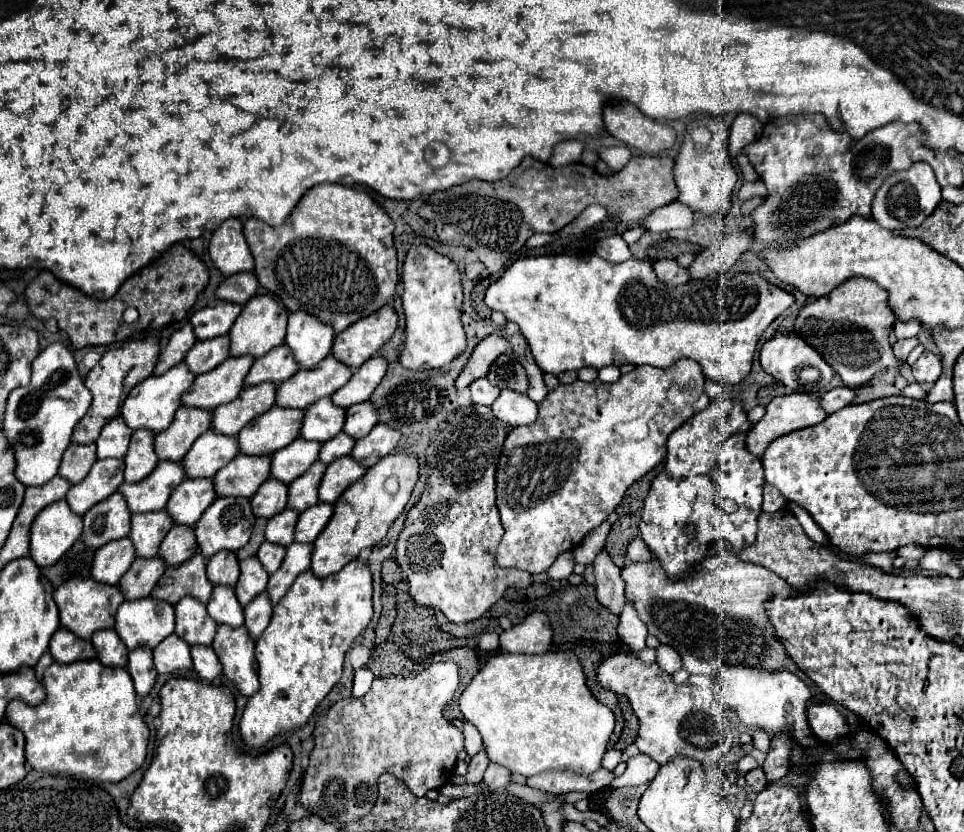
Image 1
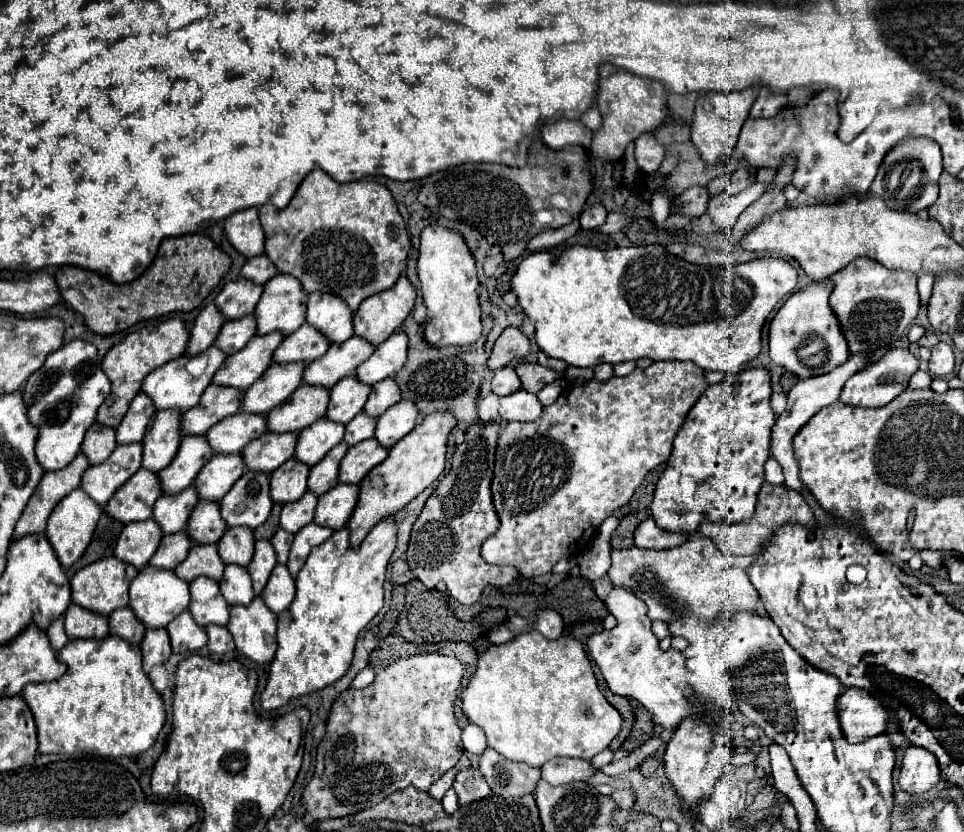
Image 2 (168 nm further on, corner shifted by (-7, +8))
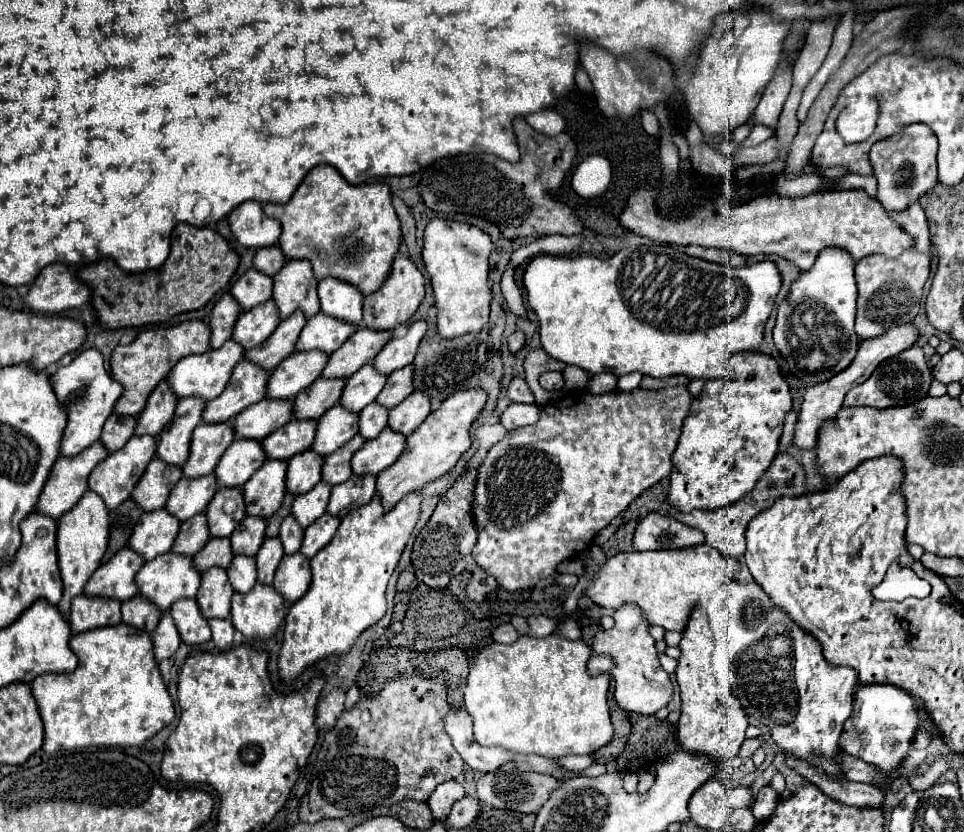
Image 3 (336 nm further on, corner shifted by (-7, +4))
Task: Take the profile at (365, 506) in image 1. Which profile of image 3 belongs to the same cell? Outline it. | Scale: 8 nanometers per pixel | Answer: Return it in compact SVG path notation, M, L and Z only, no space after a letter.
M463 389L459 393L453 393L439 405L439 409L435 409L421 423L421 427L415 433L411 433L411 437L407 437L407 449L401 453L401 457L391 467L387 467L377 475L377 491L381 493L385 509L391 509L407 493L421 491L429 481L439 479L441 475L445 475L449 469L455 467L461 455L471 447L469 429L477 421L485 403L487 403L485 389Z

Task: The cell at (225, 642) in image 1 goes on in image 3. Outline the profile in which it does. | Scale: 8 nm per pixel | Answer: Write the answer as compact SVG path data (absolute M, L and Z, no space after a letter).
M255 585L249 593L235 593L231 621L247 641L267 641L283 623L283 597L273 585Z

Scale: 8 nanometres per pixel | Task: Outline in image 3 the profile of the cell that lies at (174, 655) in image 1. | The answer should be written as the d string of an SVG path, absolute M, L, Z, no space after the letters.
M195 599L177 601L177 605L171 607L171 615L179 629L181 641L189 645L199 645L211 639L209 623L203 617L203 613L199 613L199 605L195 605Z

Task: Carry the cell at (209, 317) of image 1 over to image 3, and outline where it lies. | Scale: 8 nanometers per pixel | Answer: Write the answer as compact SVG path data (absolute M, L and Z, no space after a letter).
M251 267L243 277L239 277L231 285L231 295L247 311L247 309L253 309L255 305L269 301L271 289L273 289L273 279Z

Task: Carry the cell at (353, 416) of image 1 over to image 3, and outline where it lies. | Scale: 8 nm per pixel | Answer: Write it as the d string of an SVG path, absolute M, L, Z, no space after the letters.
M407 365L403 369L391 373L385 387L383 387L383 391L377 395L377 403L385 405L389 409L399 405L413 391L411 373L413 373L413 365Z

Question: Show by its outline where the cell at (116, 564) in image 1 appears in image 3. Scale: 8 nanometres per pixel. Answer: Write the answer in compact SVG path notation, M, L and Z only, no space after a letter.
M167 509L159 511L145 511L141 513L129 547L137 551L145 561L151 561L151 557L157 557L161 553L167 553L173 547L173 541L179 533L179 525Z

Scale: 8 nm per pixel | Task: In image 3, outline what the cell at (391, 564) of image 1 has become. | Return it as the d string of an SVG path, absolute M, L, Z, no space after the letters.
M403 571L403 573L399 575L399 581L397 581L397 591L411 591L411 589L415 589L417 585L419 585L417 577L415 577L411 571Z

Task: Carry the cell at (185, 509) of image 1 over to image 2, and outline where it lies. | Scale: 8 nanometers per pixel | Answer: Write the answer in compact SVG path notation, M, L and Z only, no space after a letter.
M215 455L199 471L193 487L203 501L221 501L231 485L243 475L245 465L241 455Z

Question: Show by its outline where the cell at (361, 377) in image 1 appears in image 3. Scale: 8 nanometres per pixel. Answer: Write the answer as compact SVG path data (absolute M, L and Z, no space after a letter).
M415 321L411 323L411 327L407 329L407 335L401 339L391 339L381 351L379 355L373 359L375 369L383 375L391 375L393 371L409 365L415 359L419 341L423 339L427 331L427 323L425 321Z

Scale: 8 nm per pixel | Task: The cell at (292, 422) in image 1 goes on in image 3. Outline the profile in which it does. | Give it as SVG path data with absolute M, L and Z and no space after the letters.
M319 377L311 387L303 389L295 397L295 413L297 419L319 419L327 409L331 409L341 393L343 393L345 379L325 379Z

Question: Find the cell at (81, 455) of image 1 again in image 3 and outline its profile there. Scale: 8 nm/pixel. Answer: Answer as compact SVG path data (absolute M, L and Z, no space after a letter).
M111 415L103 427L101 441L105 443L107 451L117 451L121 449L133 435L135 435L135 425L137 417L121 417L121 415Z

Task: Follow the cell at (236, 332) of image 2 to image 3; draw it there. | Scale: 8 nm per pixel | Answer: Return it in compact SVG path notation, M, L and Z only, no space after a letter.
M267 301L257 305L255 309L243 311L235 323L233 341L241 343L245 349L253 349L263 343L279 325L279 311L275 309L275 301Z

